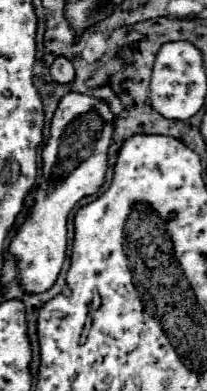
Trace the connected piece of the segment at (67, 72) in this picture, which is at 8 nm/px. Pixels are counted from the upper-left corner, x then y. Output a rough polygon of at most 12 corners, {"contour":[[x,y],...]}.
{"contour":[[57,56],[51,76],[57,82],[71,80],[71,60]]}

